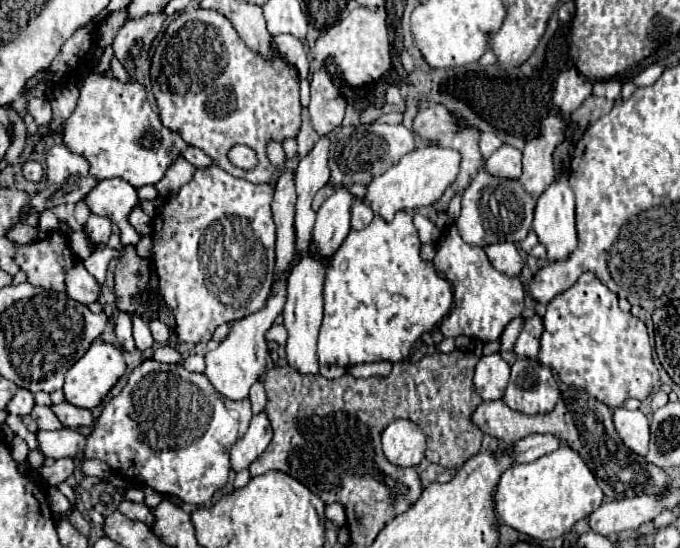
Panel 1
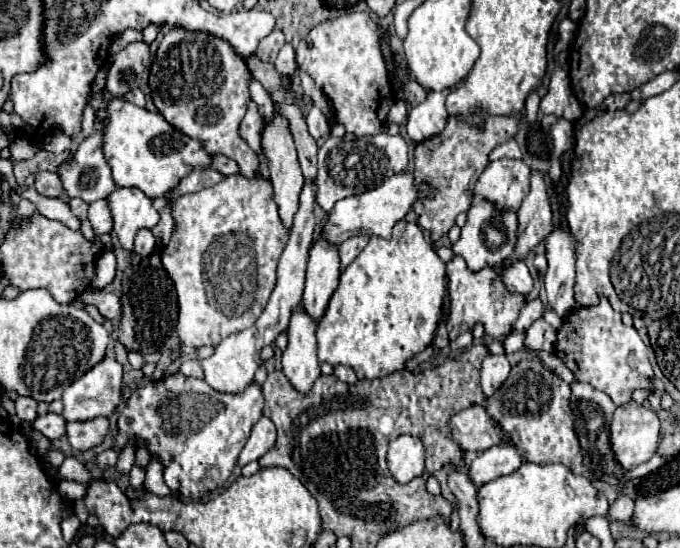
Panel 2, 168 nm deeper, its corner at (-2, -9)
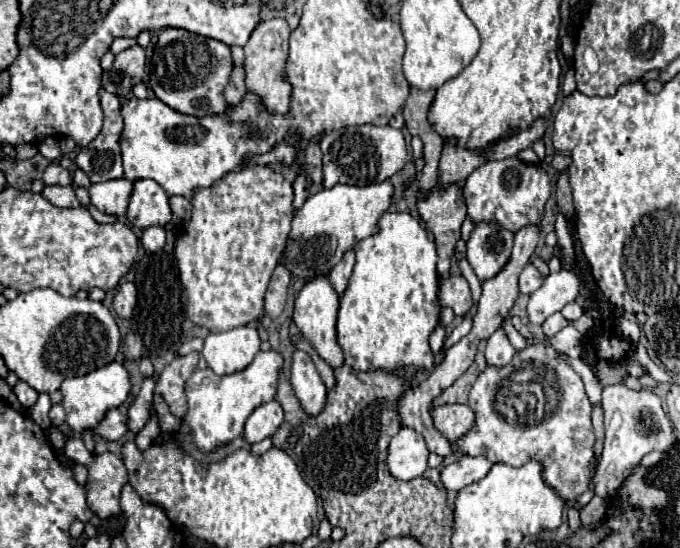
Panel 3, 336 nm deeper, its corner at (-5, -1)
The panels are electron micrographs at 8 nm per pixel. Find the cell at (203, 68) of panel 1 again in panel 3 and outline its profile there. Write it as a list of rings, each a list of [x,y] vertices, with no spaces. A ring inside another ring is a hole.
[[[164,28],[158,34],[158,42],[150,58],[150,88],[156,98],[170,108],[202,118],[208,114],[218,114],[226,108],[226,98],[222,92],[230,80],[230,72],[232,58],[230,48],[224,42],[180,28]]]

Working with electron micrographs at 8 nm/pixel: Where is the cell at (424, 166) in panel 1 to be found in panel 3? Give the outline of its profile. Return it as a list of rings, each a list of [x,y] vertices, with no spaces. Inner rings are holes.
[[[388,180],[370,186],[336,184],[334,188],[322,188],[316,194],[310,194],[306,202],[294,212],[292,230],[286,238],[286,248],[280,256],[280,264],[286,266],[294,280],[308,282],[316,276],[328,276],[344,252],[352,250],[358,240],[376,234],[378,220],[388,210],[392,194],[394,188]]]

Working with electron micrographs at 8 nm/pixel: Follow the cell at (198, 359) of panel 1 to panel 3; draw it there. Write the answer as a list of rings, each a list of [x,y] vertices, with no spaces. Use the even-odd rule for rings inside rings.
[[[190,352],[186,356],[176,358],[172,364],[168,364],[160,376],[160,380],[156,382],[154,392],[162,394],[170,406],[170,412],[178,418],[182,418],[186,414],[186,400],[178,400],[178,398],[186,398],[186,380],[192,376],[192,372],[198,366],[198,352]]]

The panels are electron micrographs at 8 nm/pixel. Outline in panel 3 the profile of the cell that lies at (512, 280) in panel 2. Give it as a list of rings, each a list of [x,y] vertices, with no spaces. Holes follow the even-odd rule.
[[[528,264],[528,266],[522,270],[522,274],[520,274],[520,292],[530,296],[530,294],[536,292],[542,284],[544,284],[542,274],[540,274],[532,264]]]

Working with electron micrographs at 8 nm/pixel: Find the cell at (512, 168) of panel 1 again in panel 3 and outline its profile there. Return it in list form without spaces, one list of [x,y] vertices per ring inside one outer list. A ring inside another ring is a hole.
[[[518,158],[492,160],[476,168],[462,186],[462,196],[468,208],[468,218],[472,224],[488,222],[492,226],[518,232],[528,224],[540,224],[544,216],[544,206],[550,196],[548,174],[538,164],[526,164]]]

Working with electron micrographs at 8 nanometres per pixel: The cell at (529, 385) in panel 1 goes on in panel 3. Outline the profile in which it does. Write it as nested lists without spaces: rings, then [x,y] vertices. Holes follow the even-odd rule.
[[[532,344],[520,352],[514,354],[514,360],[508,366],[486,366],[484,372],[480,372],[478,380],[474,382],[470,394],[468,394],[468,406],[476,414],[474,426],[468,430],[468,434],[460,436],[452,446],[464,454],[464,456],[484,456],[492,464],[508,464],[508,466],[522,466],[530,460],[540,462],[542,466],[542,478],[544,482],[556,490],[556,494],[564,502],[574,502],[582,492],[588,490],[590,484],[590,464],[594,458],[594,428],[590,422],[590,400],[586,396],[582,378],[574,372],[574,368],[568,364],[566,356],[552,348],[550,344]]]

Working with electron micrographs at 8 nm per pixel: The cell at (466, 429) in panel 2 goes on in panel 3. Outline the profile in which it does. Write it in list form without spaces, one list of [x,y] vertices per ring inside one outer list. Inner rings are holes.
[[[444,404],[430,410],[436,430],[444,434],[448,440],[456,440],[464,436],[474,424],[474,412],[466,404]]]

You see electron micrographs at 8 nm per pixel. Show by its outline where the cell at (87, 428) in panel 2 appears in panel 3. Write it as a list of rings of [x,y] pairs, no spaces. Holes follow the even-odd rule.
[[[112,408],[106,414],[106,418],[98,424],[98,428],[94,432],[100,434],[102,438],[106,438],[106,440],[120,440],[128,432],[126,418],[122,418],[122,414],[120,414],[118,408]]]

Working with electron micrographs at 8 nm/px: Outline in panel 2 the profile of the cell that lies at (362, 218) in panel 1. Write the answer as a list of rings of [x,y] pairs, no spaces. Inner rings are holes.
[[[361,234],[361,236],[353,236],[353,238],[347,238],[341,246],[339,246],[339,256],[341,256],[341,268],[345,268],[347,264],[353,262],[353,258],[365,248],[365,244],[369,242],[369,236],[367,234]]]

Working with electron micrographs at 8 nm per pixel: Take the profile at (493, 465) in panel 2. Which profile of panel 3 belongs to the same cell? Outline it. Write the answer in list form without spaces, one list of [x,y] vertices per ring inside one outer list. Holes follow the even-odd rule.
[[[462,456],[460,460],[444,466],[440,470],[440,482],[446,490],[462,490],[464,486],[484,478],[488,474],[488,470],[492,468],[492,462],[488,462],[486,458],[470,458],[470,456]]]

